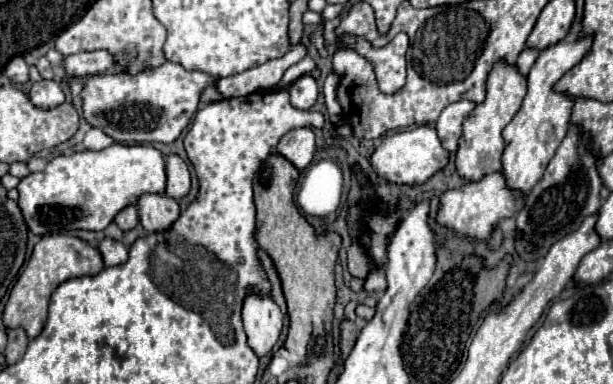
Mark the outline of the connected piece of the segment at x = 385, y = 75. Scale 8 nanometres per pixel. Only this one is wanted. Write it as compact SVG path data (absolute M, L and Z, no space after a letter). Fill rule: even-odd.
M404 32L396 34L386 46L376 48L362 36L344 34L342 46L358 52L362 58L366 58L374 66L376 82L380 92L394 94L398 92L406 82L406 50L408 50L408 36Z

